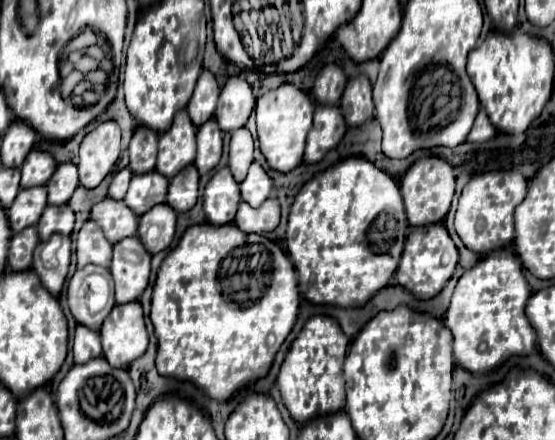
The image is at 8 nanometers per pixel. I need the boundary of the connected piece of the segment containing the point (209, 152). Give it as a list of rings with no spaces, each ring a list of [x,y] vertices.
[[[211,118],[211,122],[205,122],[197,128],[197,158],[195,168],[199,174],[207,174],[213,170],[221,160],[221,130],[217,122]]]

